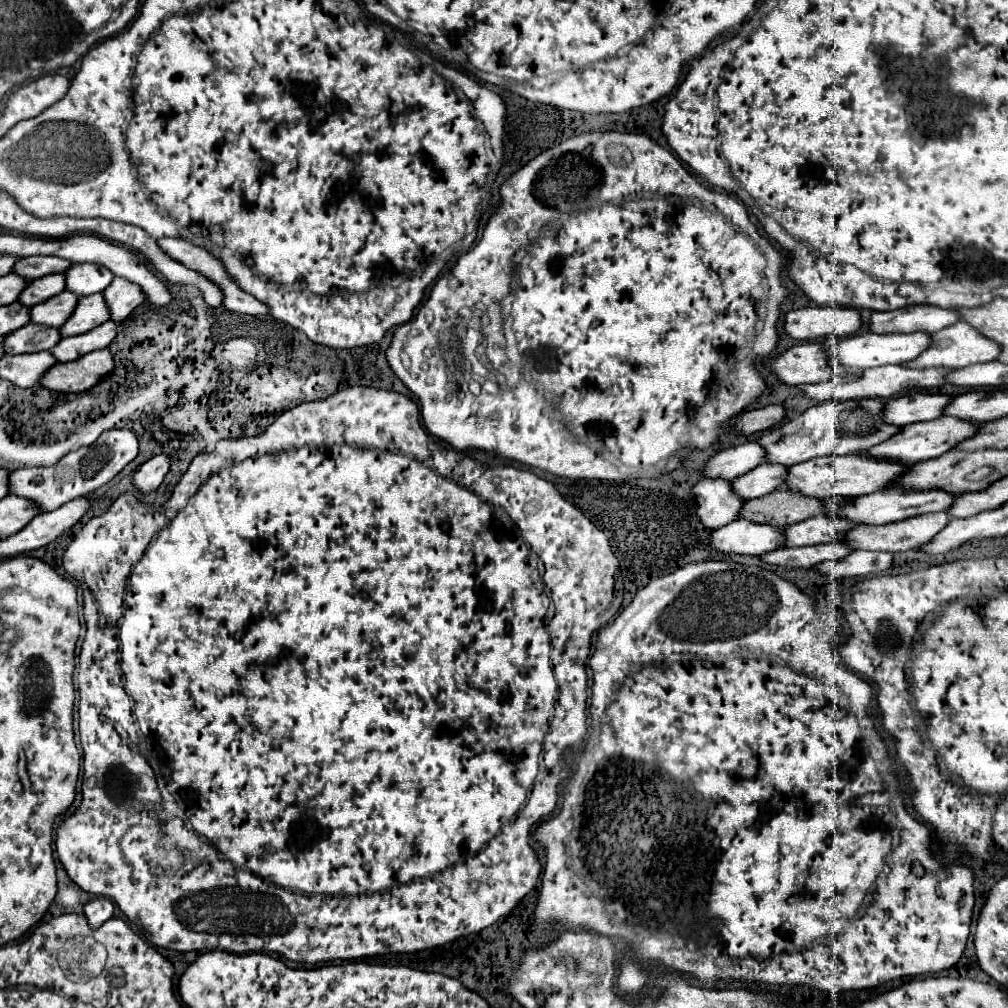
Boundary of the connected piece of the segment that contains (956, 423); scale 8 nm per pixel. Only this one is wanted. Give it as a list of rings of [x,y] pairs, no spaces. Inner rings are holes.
[[[941,416],[937,420],[905,426],[899,434],[873,446],[867,454],[873,458],[897,460],[903,464],[913,464],[913,462],[917,464],[917,460],[937,458],[937,456],[943,456],[945,452],[953,450],[953,444],[957,444],[957,440],[965,440],[965,436],[973,436],[973,432],[977,432],[977,428],[981,428],[981,424],[965,424],[965,420],[953,420],[953,416]]]

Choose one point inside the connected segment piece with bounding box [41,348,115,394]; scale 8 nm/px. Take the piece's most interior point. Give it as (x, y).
(82, 374)

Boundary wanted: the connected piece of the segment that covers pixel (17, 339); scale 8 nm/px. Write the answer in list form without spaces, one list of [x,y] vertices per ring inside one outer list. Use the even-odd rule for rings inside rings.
[[[27,324],[5,336],[7,354],[25,354],[25,352],[41,352],[51,350],[61,340],[61,332],[57,328],[45,328],[41,324]]]

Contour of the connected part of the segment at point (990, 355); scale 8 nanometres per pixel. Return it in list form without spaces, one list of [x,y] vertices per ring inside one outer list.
[[[957,322],[933,334],[933,344],[917,356],[917,360],[905,364],[911,368],[965,368],[969,364],[989,362],[1001,354],[1001,346],[967,322]]]

